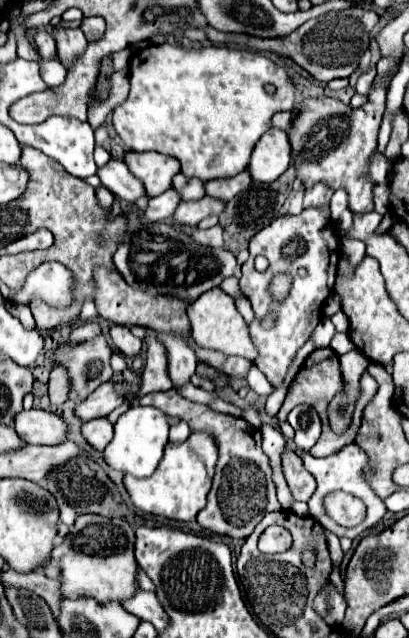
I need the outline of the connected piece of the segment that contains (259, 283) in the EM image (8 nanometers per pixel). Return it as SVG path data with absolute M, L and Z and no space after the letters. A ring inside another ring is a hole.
M310 206L304 208L302 214L298 216L280 216L268 228L262 228L258 234L252 236L250 258L242 266L240 288L244 296L250 300L252 310L256 314L256 320L250 324L250 336L258 346L256 366L264 372L264 376L272 386L278 386L284 380L296 350L310 338L310 332L320 322L320 308L334 290L338 260L340 260L340 236L336 232L336 226L332 224L330 206ZM258 254L266 256L270 262L266 272L256 272L254 268L254 258ZM302 266L306 268L306 276L298 274L298 268ZM276 272L290 272L294 278L290 296L282 304L272 302L266 292L270 276L274 276ZM272 312L276 320L274 326L266 330L262 328L262 320Z

